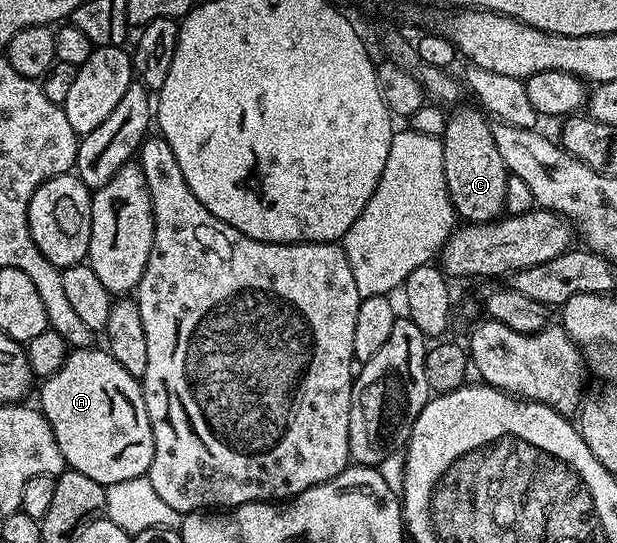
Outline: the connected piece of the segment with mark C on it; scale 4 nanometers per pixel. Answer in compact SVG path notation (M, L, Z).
M474 105L462 106L458 107L460 110L455 115L452 113L448 117L441 139L445 184L456 215L464 223L493 222L505 210L505 188L509 171L505 160L501 160L501 152L497 152L488 115Z

